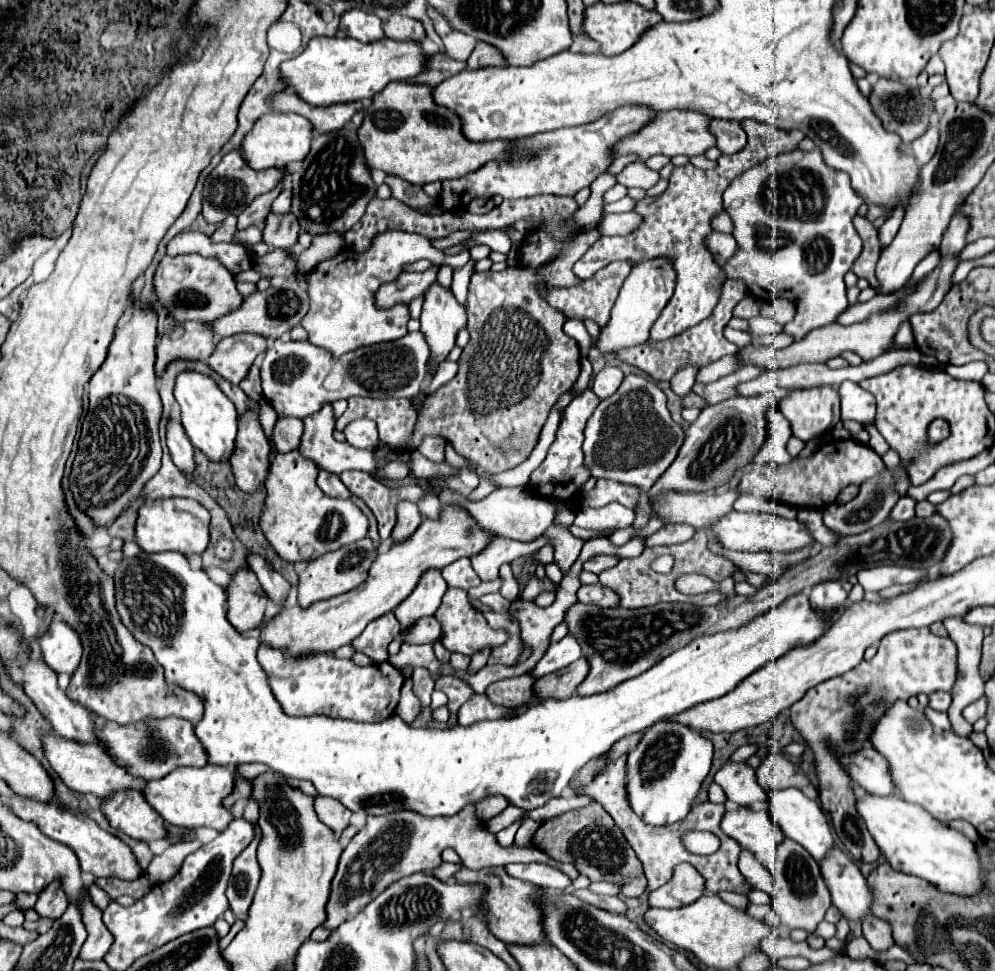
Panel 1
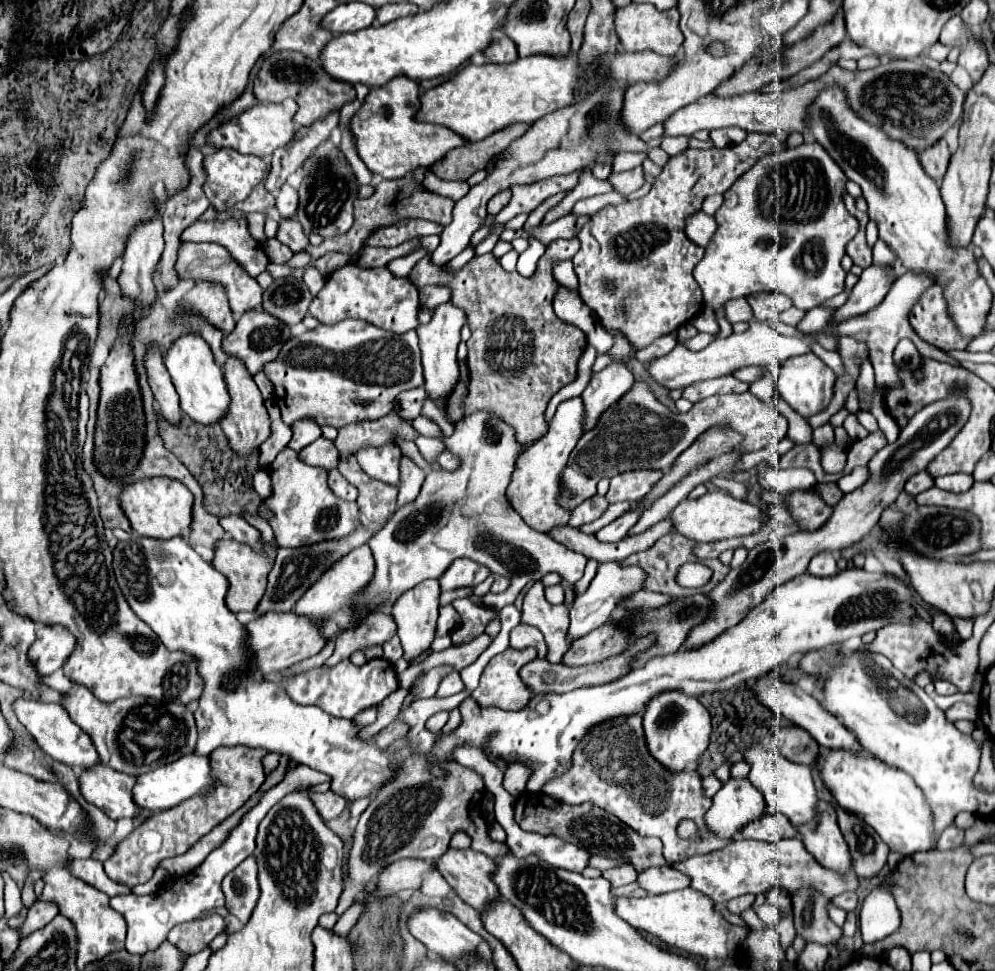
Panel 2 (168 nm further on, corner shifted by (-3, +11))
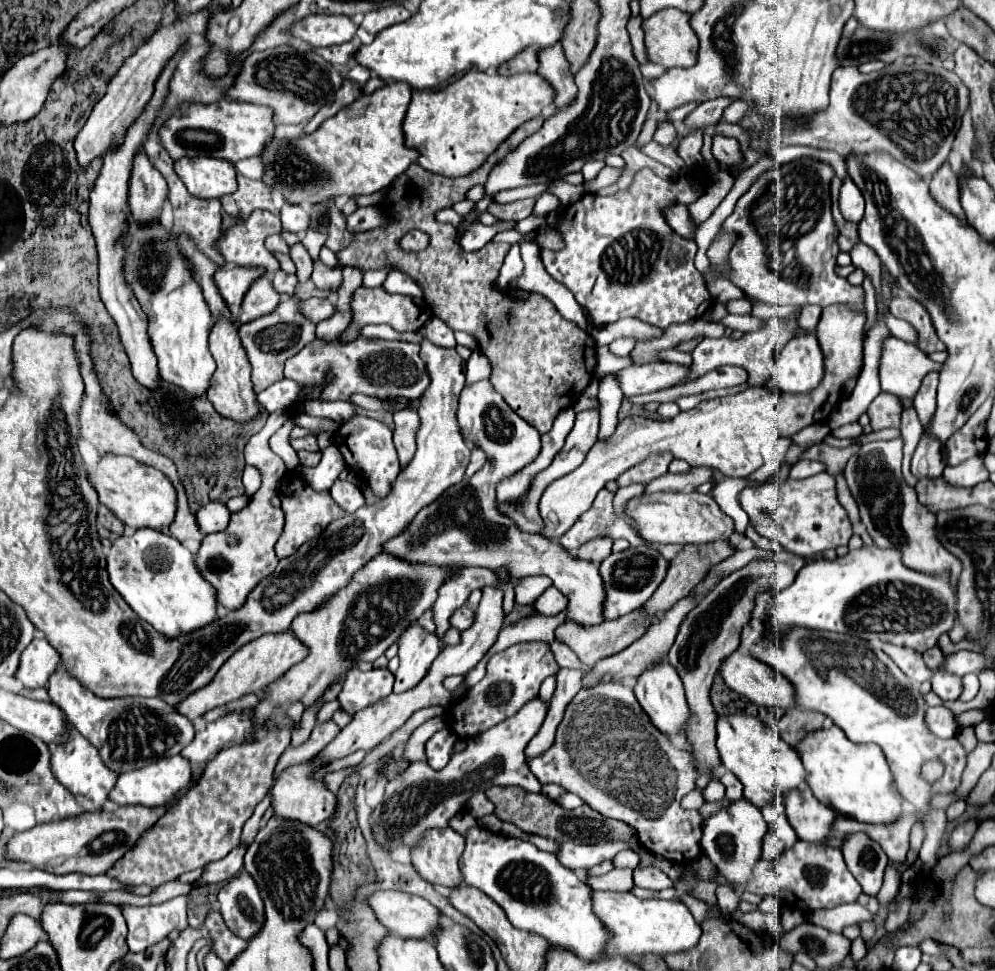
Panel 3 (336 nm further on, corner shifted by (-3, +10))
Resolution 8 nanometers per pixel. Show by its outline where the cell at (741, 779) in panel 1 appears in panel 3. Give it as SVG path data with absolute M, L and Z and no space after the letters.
M726 799L726 807L710 815L704 821L702 829L704 829L702 853L708 855L708 859L718 867L718 871L724 877L728 877L732 883L740 883L740 885L748 883L748 879L752 877L752 867L760 859L762 837L768 831L768 825L760 809L744 799L738 799L738 801Z

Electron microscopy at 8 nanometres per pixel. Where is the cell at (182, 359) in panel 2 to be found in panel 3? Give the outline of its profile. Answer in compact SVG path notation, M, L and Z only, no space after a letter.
M162 225L150 229L134 229L126 243L126 281L132 285L136 299L148 315L148 335L158 357L160 377L184 389L192 397L204 397L212 381L216 363L208 349L208 333L212 329L210 309L202 297L202 289L190 275L186 259L178 253L176 237L164 233Z

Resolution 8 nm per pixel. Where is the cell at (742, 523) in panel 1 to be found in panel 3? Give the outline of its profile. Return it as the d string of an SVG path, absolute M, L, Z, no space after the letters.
M654 493L634 497L626 505L626 515L638 523L638 533L648 543L704 545L710 541L728 541L734 533L734 521L718 507L712 495L692 493Z

